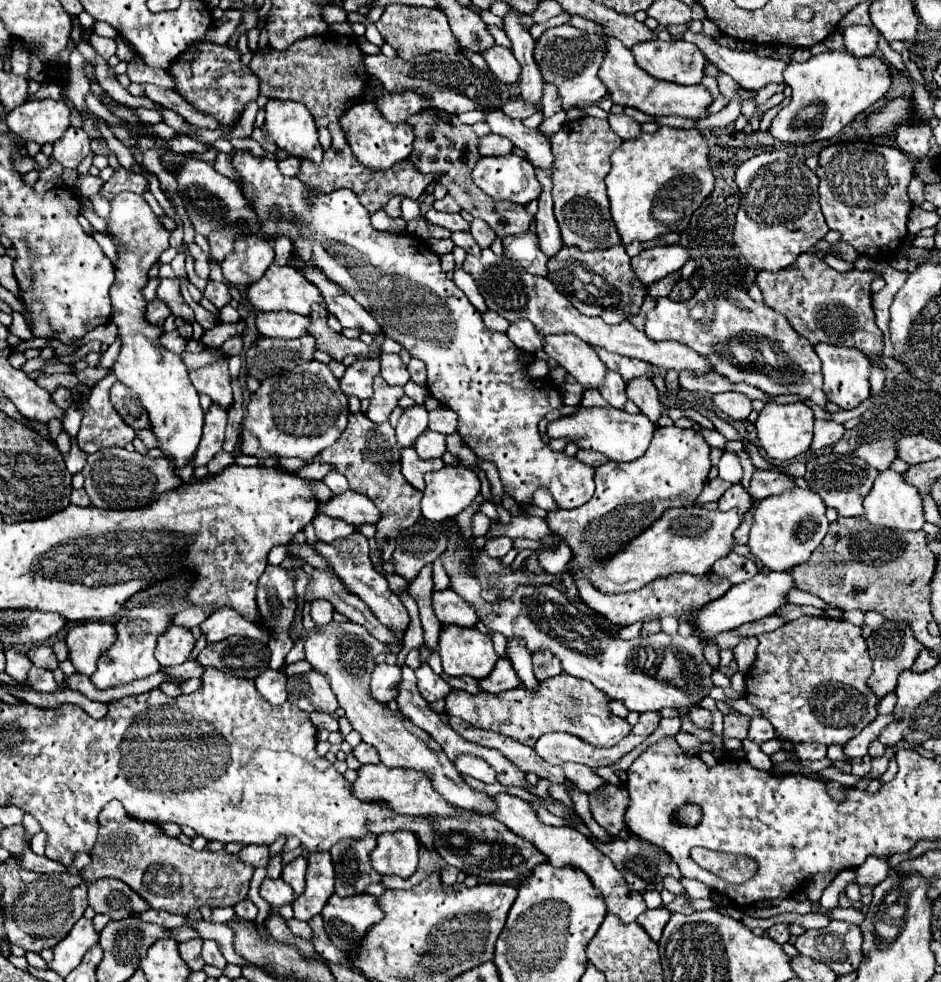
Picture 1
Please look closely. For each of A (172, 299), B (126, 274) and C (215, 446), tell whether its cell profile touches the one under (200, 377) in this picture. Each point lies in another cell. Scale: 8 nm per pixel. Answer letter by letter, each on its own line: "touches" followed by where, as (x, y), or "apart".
A: apart
B: touches (192, 383)
C: touches (219, 407)

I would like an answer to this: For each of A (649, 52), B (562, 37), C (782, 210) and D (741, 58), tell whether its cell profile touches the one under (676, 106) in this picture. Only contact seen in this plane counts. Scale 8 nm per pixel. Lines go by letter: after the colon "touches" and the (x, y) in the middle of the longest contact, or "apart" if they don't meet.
A: touches (657, 78)
B: touches (600, 65)
C: apart
D: apart

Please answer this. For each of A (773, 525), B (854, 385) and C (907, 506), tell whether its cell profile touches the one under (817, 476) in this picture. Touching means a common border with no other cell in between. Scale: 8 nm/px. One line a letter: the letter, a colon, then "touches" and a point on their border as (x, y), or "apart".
A: touches (819, 495)
B: apart
C: touches (867, 493)

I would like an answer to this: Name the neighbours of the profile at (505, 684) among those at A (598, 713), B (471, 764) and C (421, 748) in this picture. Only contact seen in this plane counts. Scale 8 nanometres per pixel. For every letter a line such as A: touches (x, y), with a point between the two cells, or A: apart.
A: touches (502, 691)
B: apart
C: apart

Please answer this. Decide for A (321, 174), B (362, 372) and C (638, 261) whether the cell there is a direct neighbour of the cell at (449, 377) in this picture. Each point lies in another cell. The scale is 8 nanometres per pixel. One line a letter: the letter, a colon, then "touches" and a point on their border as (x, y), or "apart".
A: touches (335, 190)
B: apart
C: apart

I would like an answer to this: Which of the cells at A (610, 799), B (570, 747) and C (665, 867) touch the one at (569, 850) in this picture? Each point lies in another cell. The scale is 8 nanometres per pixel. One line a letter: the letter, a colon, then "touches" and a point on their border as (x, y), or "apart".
A: apart
B: apart
C: touches (616, 868)

